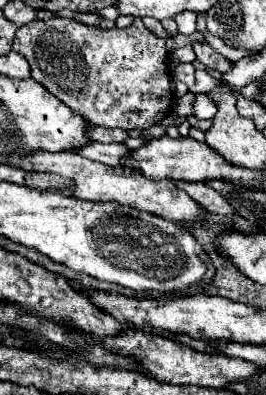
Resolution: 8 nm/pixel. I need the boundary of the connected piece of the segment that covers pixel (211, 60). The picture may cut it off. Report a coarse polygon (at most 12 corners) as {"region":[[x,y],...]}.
{"region":[[195,43],[197,61],[227,73],[233,63],[207,43]]}

